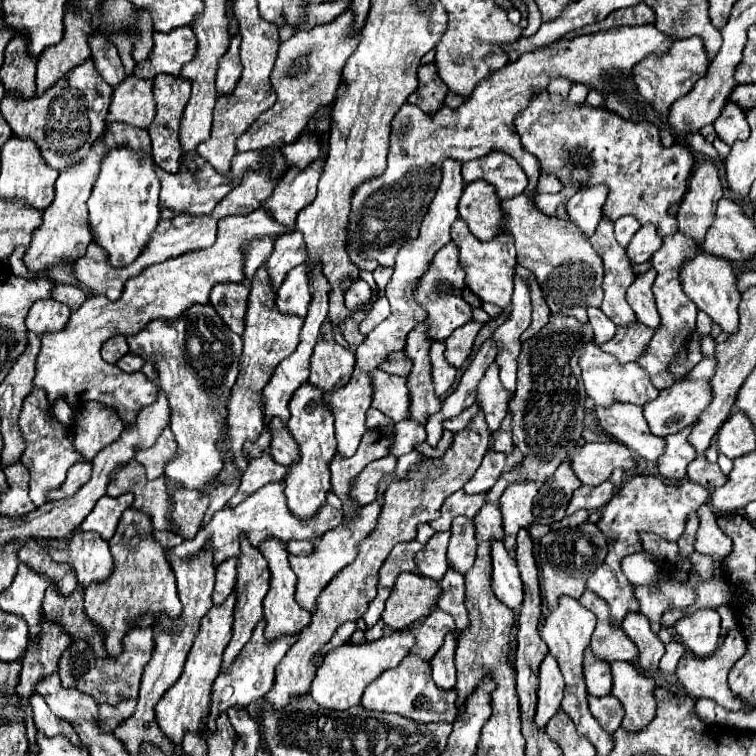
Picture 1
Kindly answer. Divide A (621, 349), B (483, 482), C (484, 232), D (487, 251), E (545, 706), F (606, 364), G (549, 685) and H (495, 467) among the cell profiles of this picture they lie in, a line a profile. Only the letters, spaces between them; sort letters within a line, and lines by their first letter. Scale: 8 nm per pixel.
A
B H
C
D
E G
F

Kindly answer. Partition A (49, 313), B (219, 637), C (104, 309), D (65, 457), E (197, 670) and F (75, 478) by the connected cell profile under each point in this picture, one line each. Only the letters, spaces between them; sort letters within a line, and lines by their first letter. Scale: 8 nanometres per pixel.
A
B E
C
D
F

